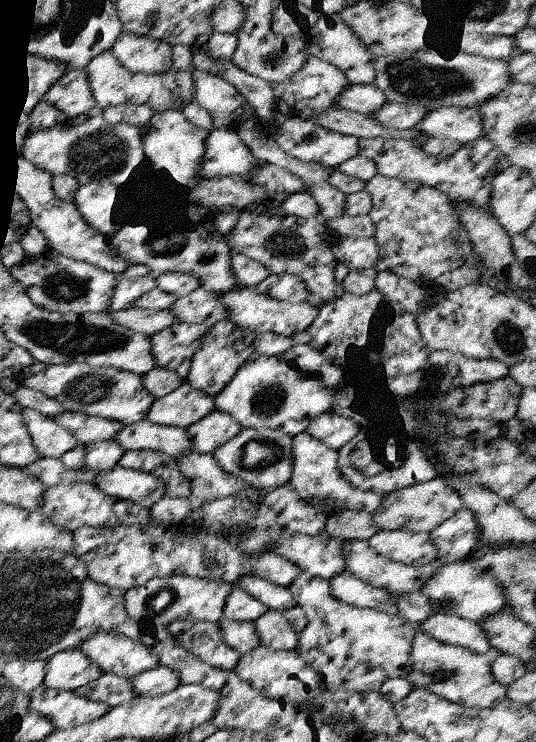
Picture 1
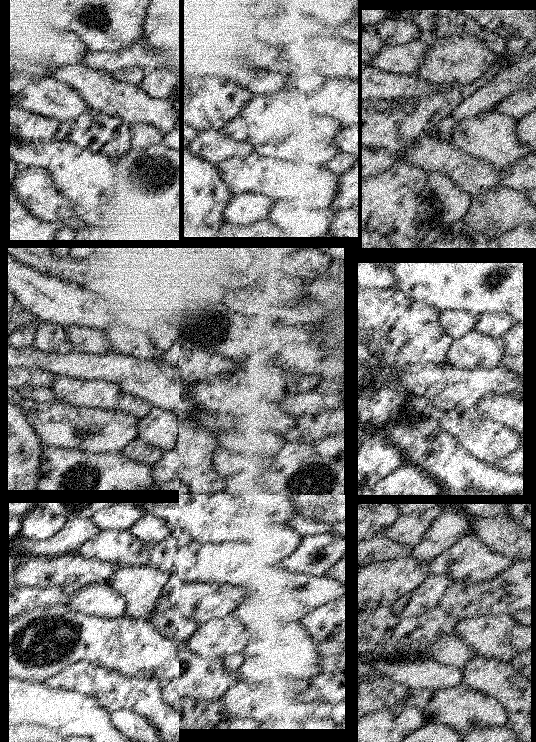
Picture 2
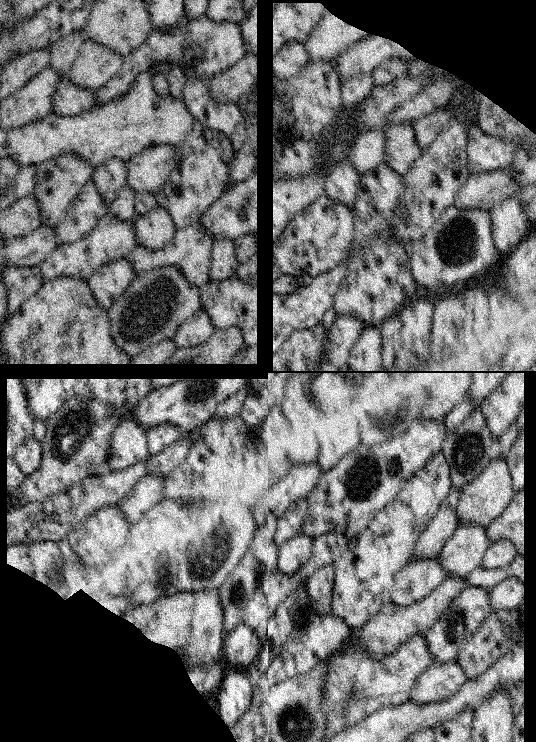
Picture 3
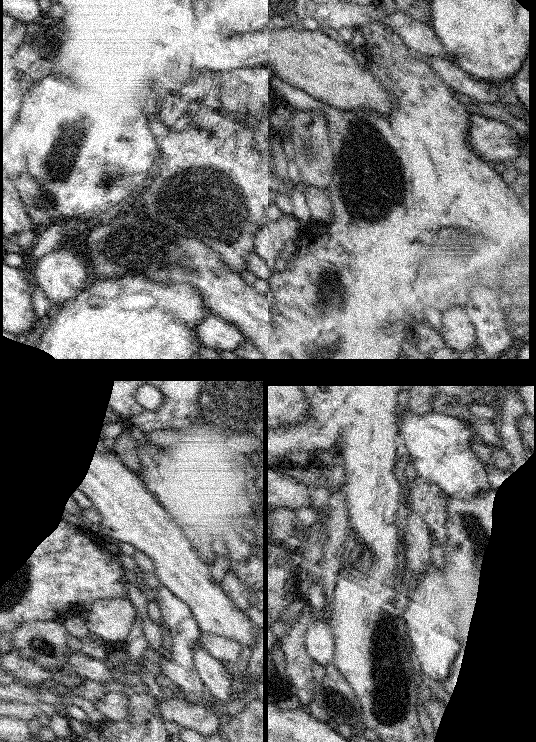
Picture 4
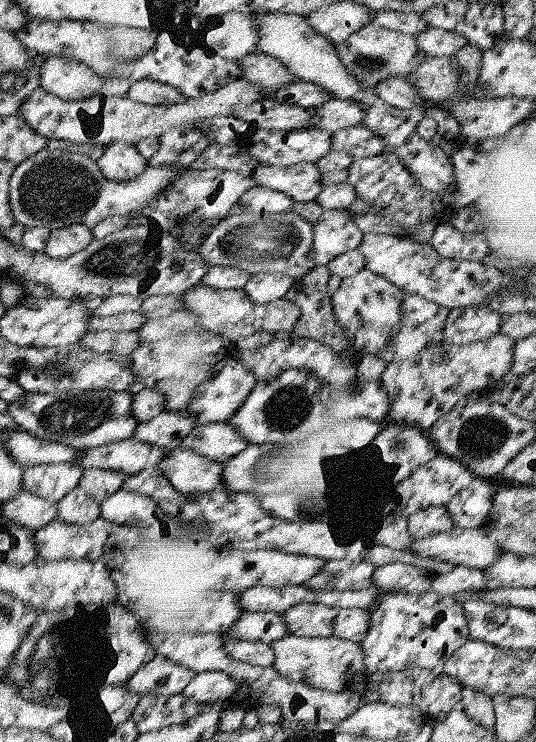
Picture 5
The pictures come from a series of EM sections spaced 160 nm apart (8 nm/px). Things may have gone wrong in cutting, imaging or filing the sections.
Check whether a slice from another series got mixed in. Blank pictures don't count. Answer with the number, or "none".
4

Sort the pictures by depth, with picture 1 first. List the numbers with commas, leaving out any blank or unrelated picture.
1, 5, 3, 2

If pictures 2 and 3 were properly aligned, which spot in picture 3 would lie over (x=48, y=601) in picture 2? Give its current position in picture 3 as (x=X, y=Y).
(x=278, y=681)

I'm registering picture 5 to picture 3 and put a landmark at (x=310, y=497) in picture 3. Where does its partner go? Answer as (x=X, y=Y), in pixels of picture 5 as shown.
(x=185, y=478)

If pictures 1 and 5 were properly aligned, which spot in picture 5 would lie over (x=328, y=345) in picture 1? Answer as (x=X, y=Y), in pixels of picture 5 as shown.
(x=331, y=337)

